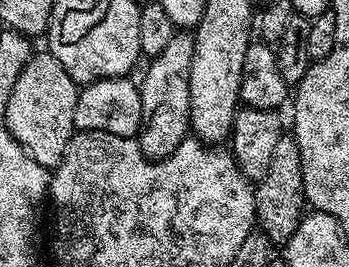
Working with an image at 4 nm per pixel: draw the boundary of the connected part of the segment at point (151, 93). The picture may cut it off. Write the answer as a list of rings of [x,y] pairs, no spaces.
[[[174,33],[171,44],[159,52],[148,63],[141,78],[141,128],[139,141],[141,151],[151,159],[166,158],[179,148],[179,144],[190,133],[189,128],[189,81],[193,59],[193,34]]]

